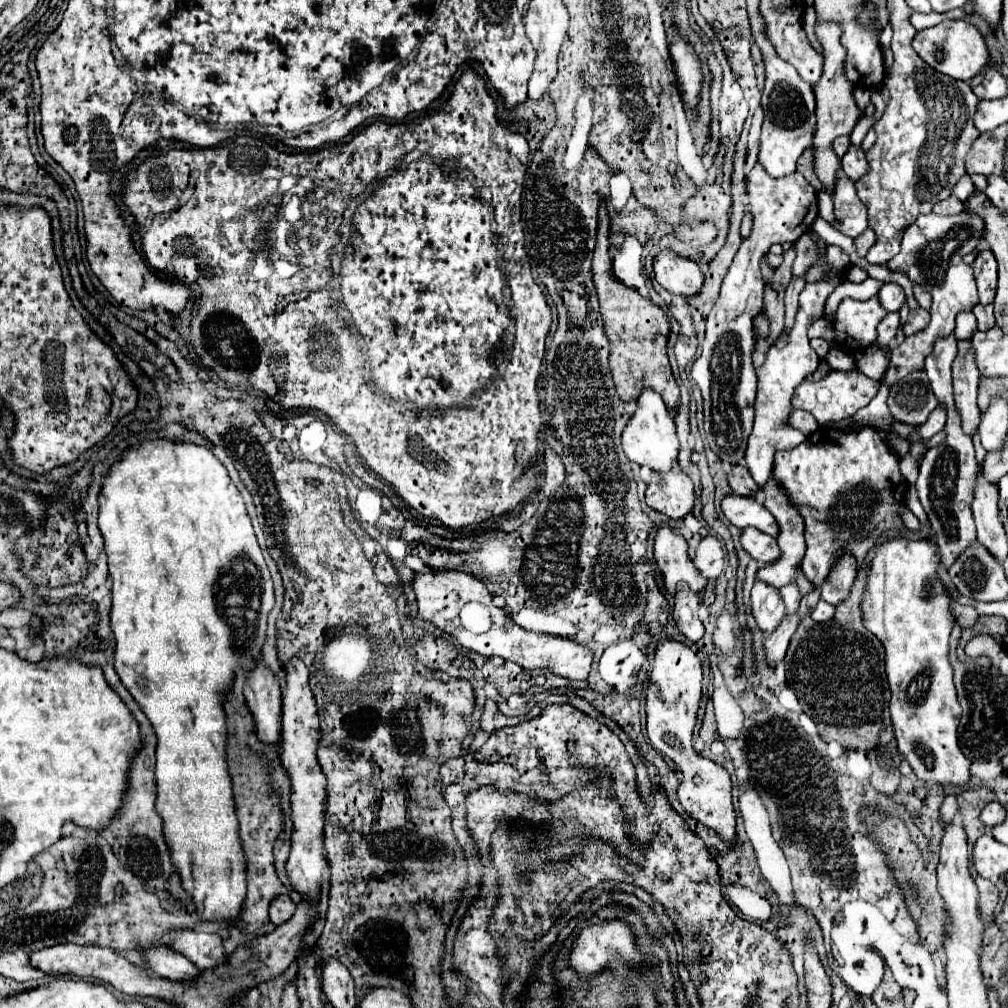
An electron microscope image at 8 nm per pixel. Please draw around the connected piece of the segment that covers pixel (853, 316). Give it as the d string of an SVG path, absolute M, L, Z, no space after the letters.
M872 297L868 301L856 301L856 299L844 299L838 305L838 311L834 313L832 327L836 331L836 345L846 343L850 339L858 341L876 342L876 327L886 317L886 309L882 309L878 297Z

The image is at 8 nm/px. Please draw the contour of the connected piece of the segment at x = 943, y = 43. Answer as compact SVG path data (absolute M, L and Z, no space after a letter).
M964 19L942 21L930 29L918 31L912 41L912 47L930 67L934 67L940 73L946 73L952 79L968 81L974 75L978 75L988 63L986 43L984 43L980 31L972 23L966 23Z

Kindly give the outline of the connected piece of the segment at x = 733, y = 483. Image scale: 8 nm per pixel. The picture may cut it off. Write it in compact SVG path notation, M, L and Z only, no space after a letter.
M736 465L736 467L732 467L732 477L734 479L728 479L728 483L730 483L730 489L734 491L734 493L738 493L738 495L754 495L756 491L758 491L758 487L756 487L756 483L754 483L754 479L750 477L750 473L748 473L748 469L746 467L742 467L742 465Z

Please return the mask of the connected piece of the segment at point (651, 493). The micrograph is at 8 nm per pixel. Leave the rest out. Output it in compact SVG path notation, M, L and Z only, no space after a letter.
M674 465L670 473L654 473L646 487L646 505L670 519L682 519L694 507L694 485L690 477Z

